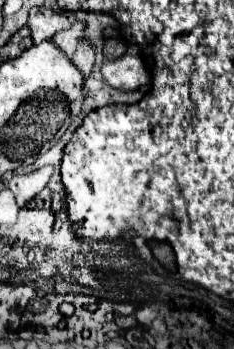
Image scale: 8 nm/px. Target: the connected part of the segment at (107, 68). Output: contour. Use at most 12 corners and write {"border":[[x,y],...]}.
{"border":[[129,51],[101,67],[119,91],[147,93],[151,75],[139,53]]}

